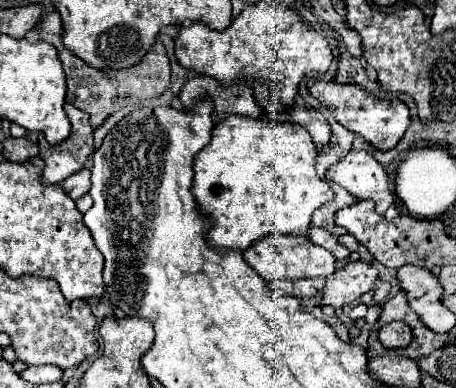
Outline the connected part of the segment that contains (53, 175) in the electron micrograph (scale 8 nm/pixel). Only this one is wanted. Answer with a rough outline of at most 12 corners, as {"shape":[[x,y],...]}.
{"shape":[[67,106],[71,136],[38,135],[43,184],[61,184],[93,154],[89,114]]}

